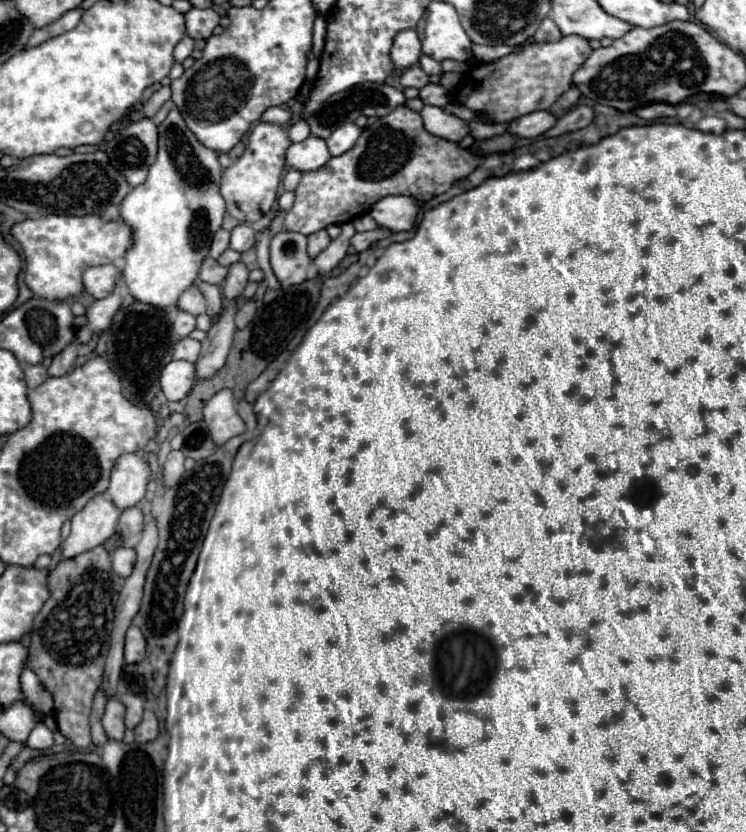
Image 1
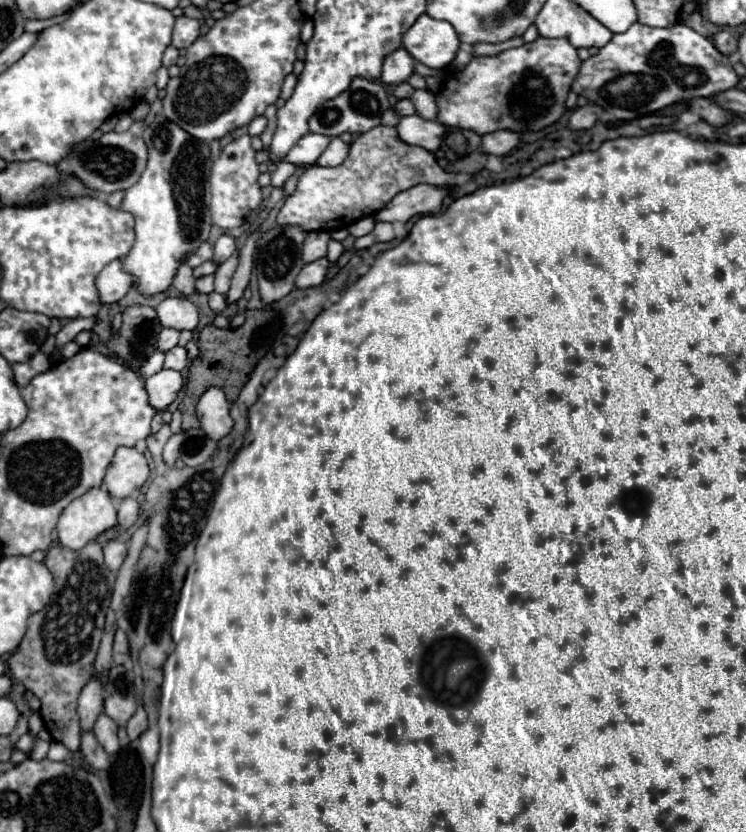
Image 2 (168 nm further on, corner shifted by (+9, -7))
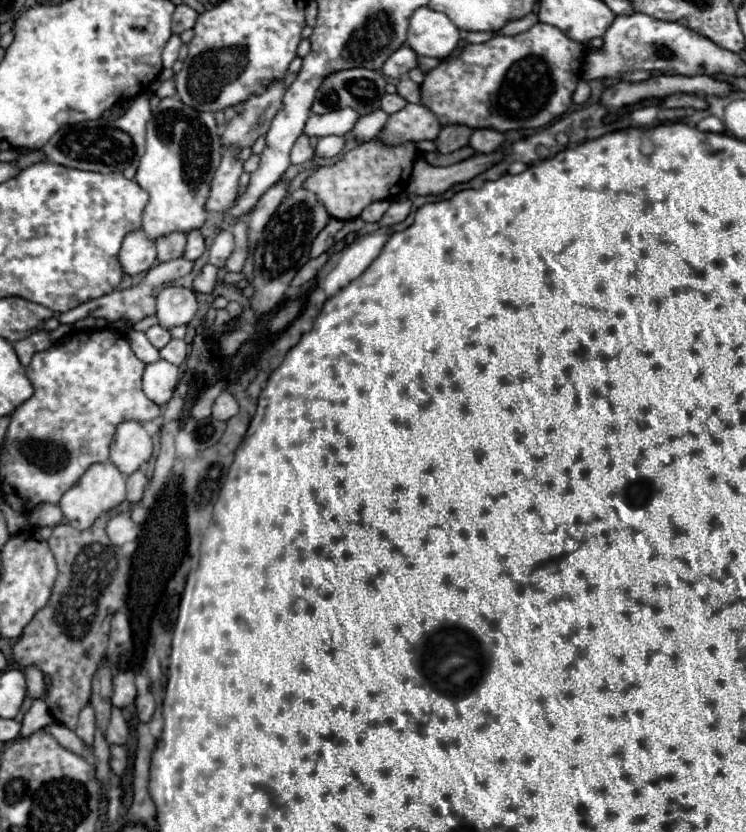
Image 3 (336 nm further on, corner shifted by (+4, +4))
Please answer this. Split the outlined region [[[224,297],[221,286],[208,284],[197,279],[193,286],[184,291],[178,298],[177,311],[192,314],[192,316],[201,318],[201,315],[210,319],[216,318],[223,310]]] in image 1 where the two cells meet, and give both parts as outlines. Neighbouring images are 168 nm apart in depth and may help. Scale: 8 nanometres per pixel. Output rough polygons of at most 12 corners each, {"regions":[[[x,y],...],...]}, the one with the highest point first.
{"regions":[[[197,279],[198,287],[206,300],[206,318],[214,319],[223,310],[221,286]],[[190,286],[178,298],[177,311],[201,318],[207,313],[204,296]]]}

